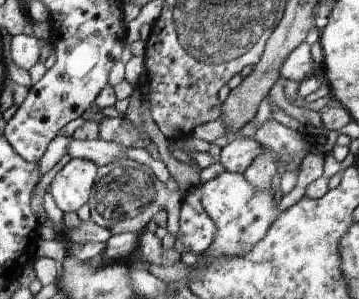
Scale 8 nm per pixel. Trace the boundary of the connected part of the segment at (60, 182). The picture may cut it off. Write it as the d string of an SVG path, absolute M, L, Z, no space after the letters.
M72 159L50 184L50 194L61 211L77 212L90 201L100 166L89 159Z

